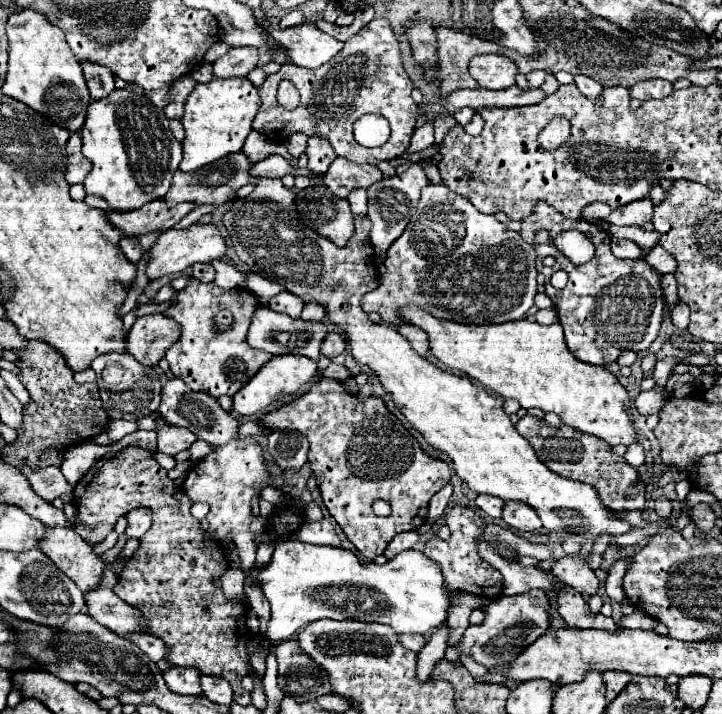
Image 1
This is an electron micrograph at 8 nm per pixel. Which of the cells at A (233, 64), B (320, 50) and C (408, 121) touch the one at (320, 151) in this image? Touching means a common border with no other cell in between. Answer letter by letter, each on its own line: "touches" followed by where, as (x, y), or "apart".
A: apart
B: apart
C: touches (328, 141)

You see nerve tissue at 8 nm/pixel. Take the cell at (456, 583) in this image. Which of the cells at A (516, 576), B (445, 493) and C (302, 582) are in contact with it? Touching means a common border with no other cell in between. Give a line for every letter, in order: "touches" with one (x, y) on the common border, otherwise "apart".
A: touches (489, 563)
B: touches (445, 511)
C: touches (439, 568)

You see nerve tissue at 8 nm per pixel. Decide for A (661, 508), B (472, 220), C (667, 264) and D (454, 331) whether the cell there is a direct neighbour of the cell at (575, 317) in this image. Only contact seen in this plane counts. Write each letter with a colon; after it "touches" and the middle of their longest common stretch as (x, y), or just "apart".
A: apart
B: touches (534, 250)
C: touches (652, 266)
D: touches (572, 353)

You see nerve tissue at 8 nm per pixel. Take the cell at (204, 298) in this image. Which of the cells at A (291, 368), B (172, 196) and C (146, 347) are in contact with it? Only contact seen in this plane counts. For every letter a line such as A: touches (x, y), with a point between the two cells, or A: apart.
A: touches (253, 375)
B: apart
C: touches (180, 332)

